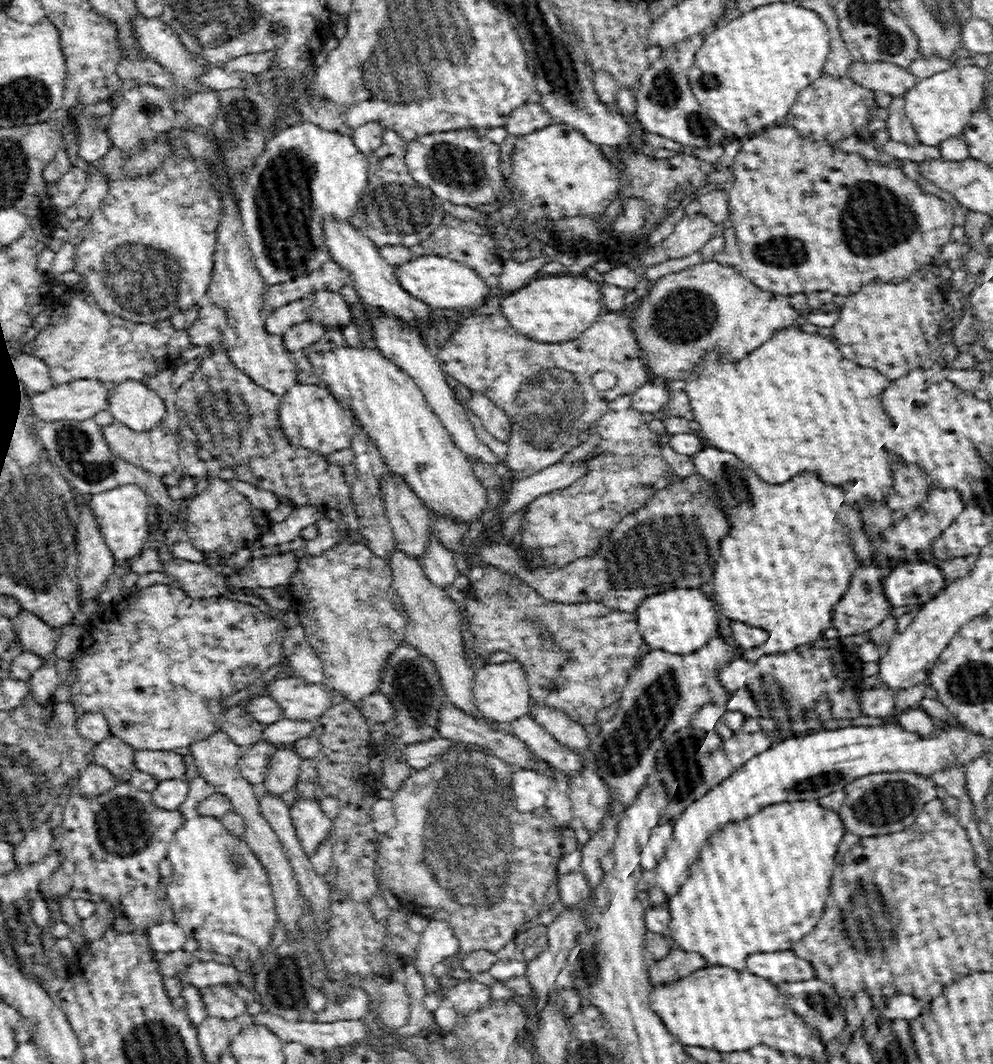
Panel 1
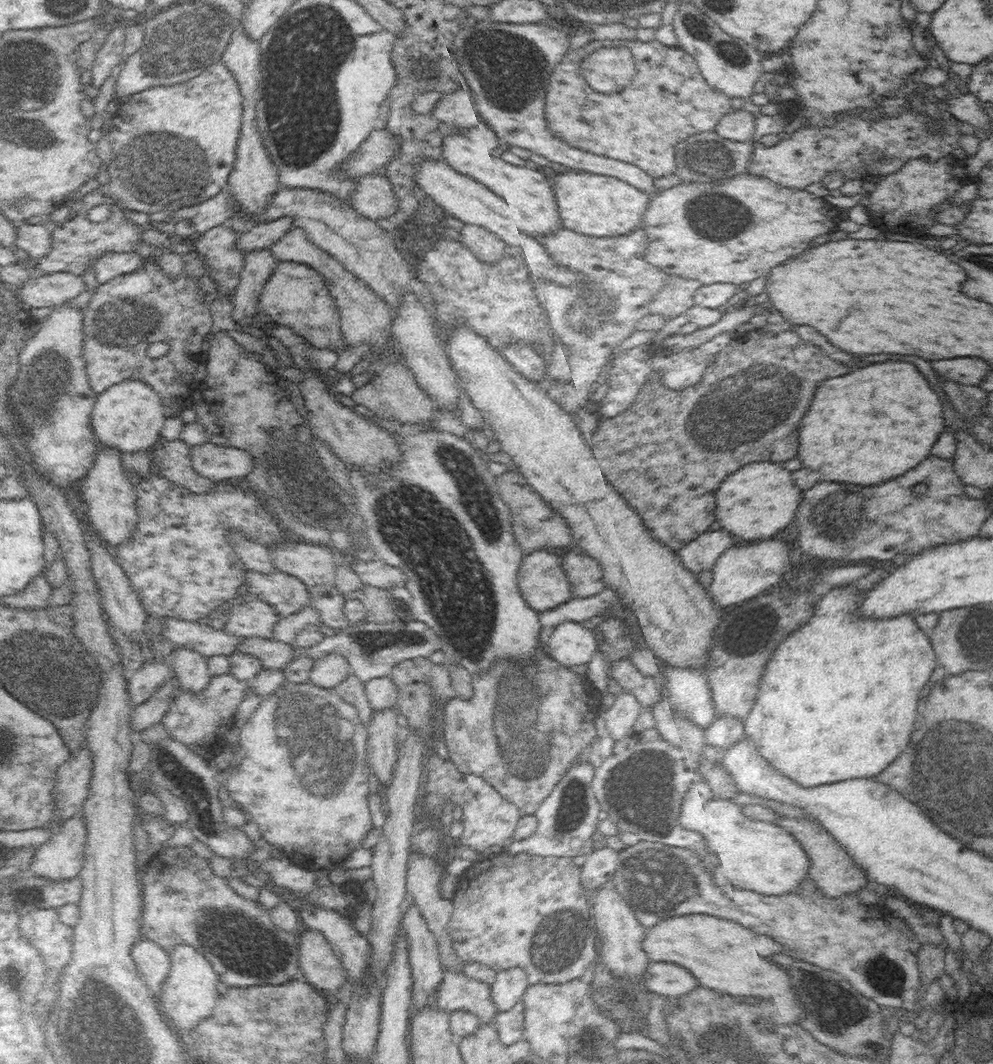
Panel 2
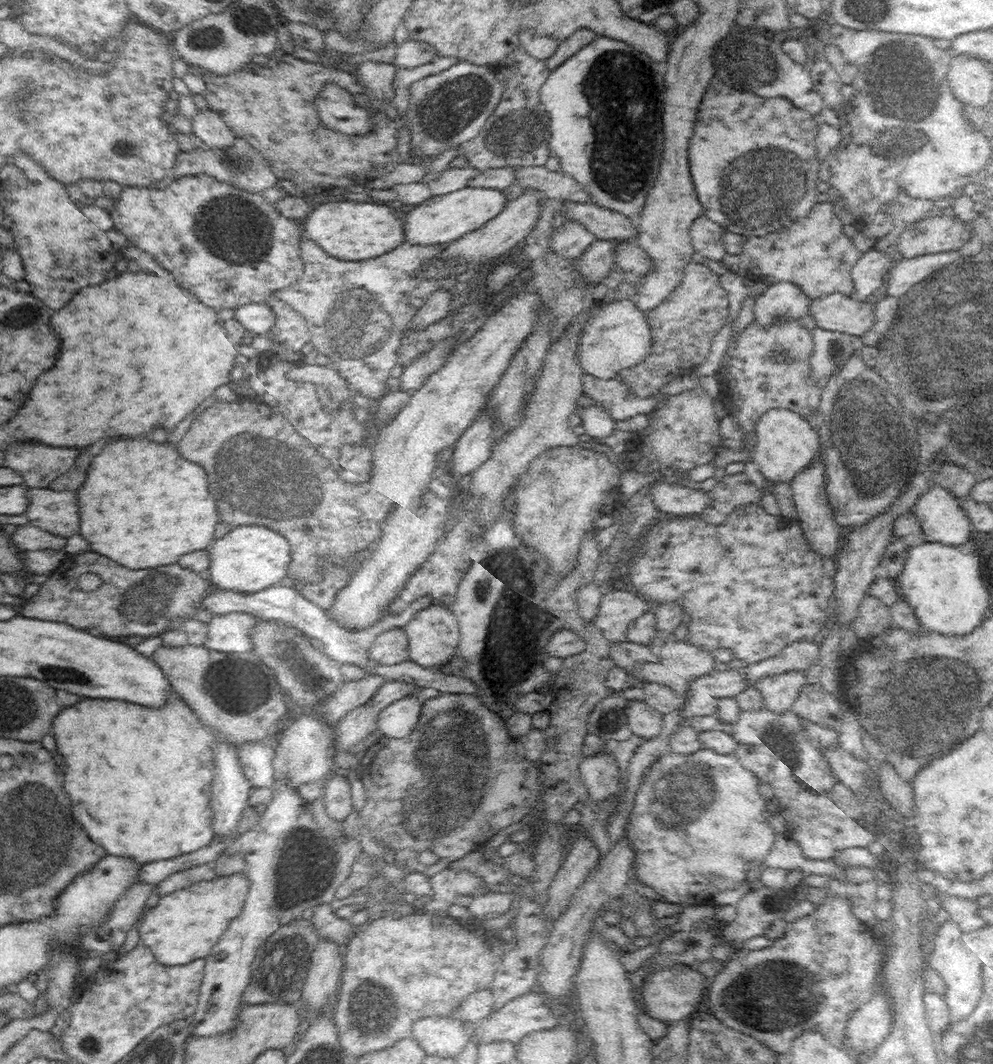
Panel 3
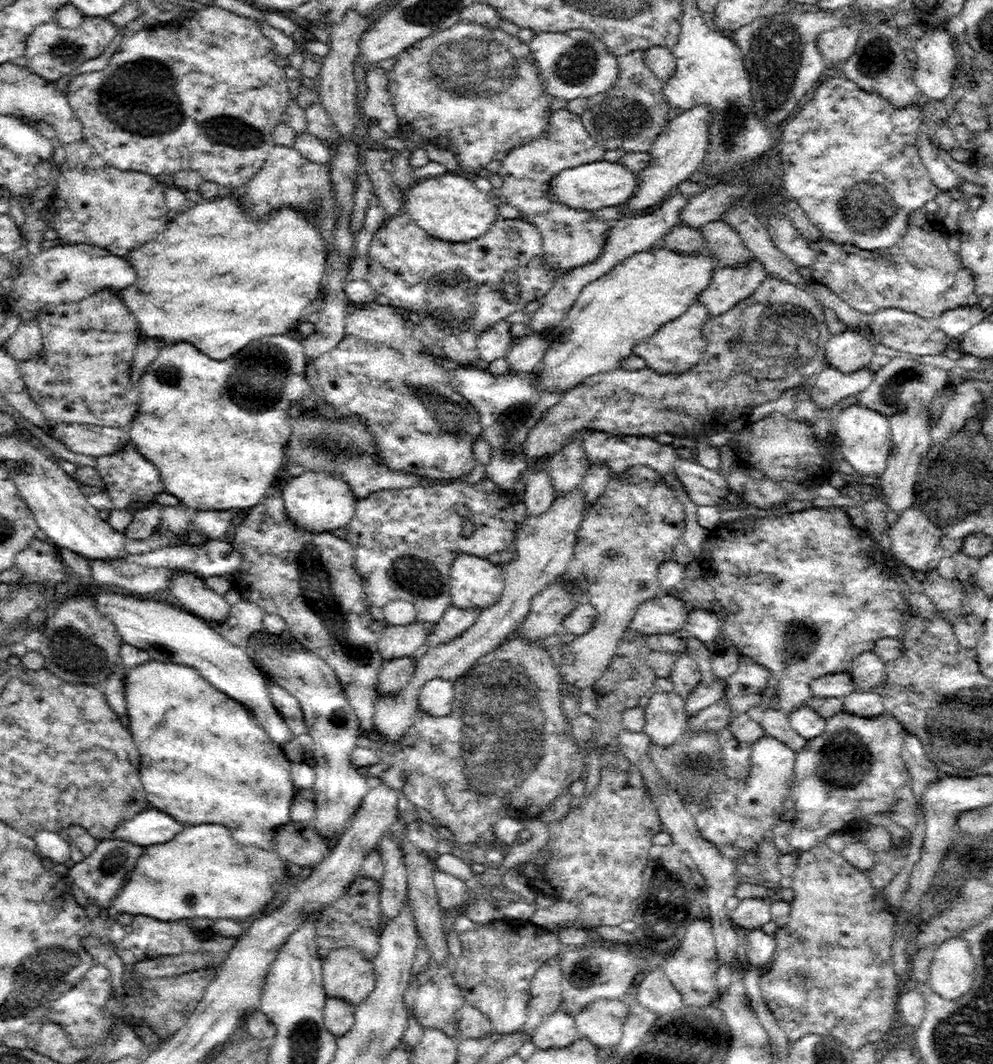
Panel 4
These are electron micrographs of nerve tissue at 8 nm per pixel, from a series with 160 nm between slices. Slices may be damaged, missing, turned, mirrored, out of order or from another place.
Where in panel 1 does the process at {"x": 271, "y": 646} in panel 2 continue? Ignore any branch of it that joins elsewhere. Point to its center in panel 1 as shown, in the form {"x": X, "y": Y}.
{"x": 165, "y": 765}

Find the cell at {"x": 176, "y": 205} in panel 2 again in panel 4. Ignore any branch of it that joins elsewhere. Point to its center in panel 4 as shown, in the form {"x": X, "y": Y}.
{"x": 851, "y": 160}

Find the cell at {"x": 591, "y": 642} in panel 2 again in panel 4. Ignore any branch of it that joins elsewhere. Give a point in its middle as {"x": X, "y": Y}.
{"x": 436, "y": 698}

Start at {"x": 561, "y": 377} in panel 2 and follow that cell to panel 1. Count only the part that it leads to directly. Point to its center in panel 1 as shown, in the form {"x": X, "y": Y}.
{"x": 546, "y": 390}

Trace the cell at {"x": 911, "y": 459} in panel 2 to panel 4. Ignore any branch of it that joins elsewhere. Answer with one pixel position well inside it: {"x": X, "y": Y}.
{"x": 218, "y": 431}

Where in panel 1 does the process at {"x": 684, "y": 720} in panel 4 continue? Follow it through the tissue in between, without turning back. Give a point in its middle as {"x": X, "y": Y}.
{"x": 311, "y": 825}

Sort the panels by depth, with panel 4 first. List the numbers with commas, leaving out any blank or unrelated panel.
4, 1, 3, 2

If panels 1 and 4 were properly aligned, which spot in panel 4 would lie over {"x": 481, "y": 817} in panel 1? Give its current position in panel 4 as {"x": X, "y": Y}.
{"x": 485, "y": 720}

